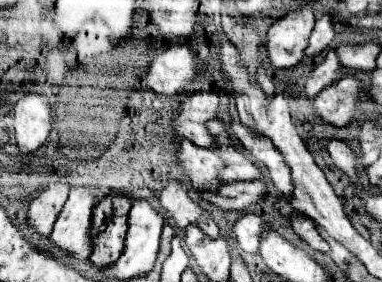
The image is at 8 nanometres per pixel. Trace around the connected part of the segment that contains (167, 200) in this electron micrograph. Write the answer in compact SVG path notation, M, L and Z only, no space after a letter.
M169 182L165 190L159 194L161 208L175 220L177 228L187 228L189 224L197 224L211 238L219 236L219 228L209 214L199 214L199 204L189 198L187 192L179 188L177 182Z

